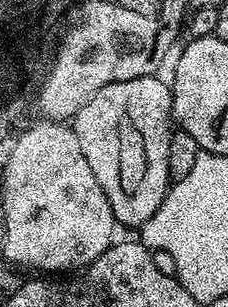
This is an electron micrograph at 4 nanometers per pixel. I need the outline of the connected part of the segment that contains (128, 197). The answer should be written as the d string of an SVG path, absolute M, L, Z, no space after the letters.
M142 76L138 80L106 84L106 88L86 100L84 107L76 113L71 128L78 138L78 148L82 148L82 156L86 156L86 164L90 164L90 172L94 172L94 180L102 184L102 192L106 192L106 200L110 200L117 223L121 227L147 227L170 187L168 145L174 132L171 85L165 79L163 82L160 76Z

